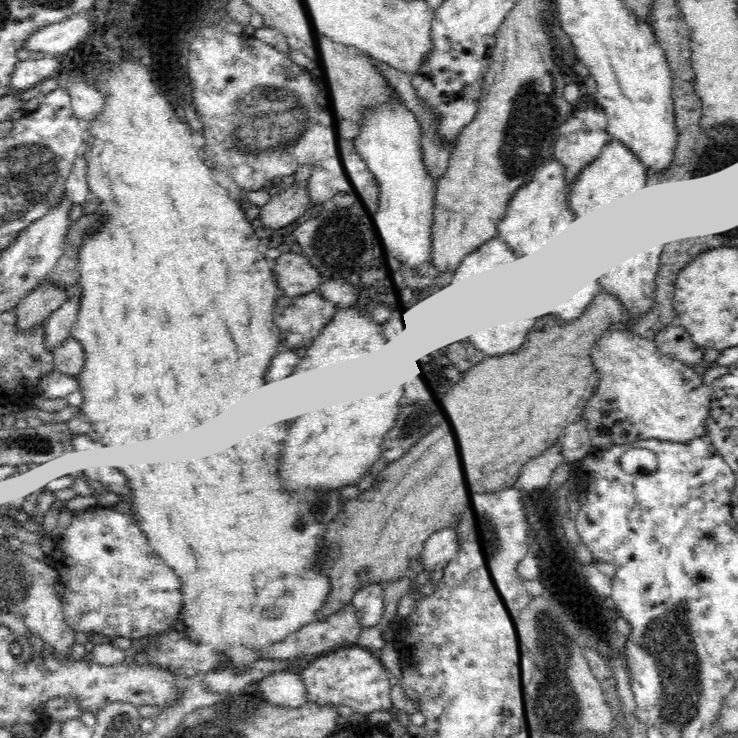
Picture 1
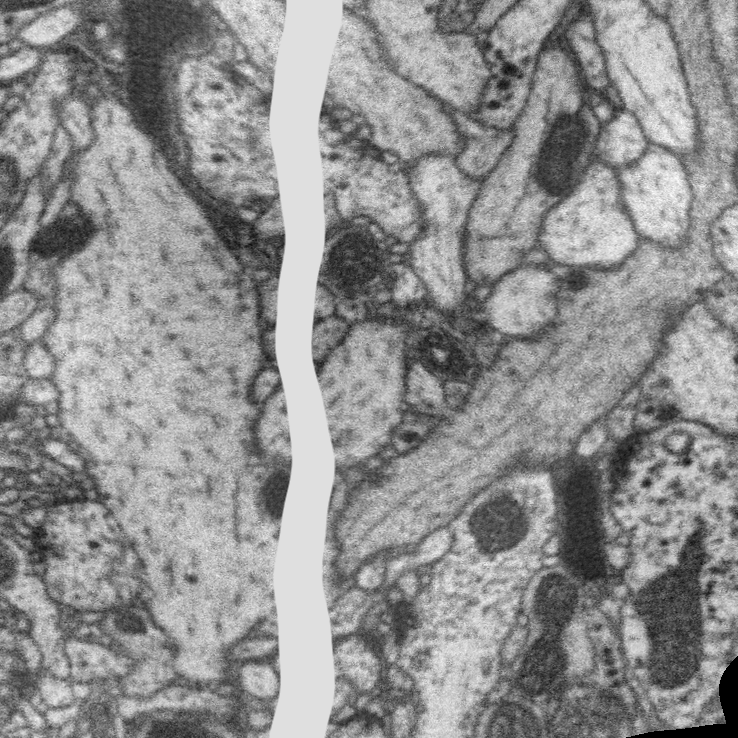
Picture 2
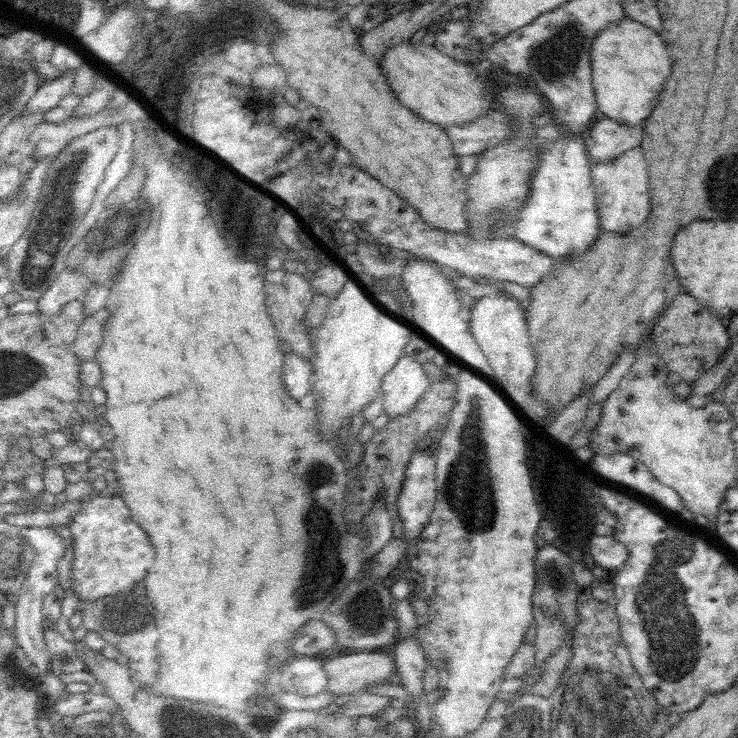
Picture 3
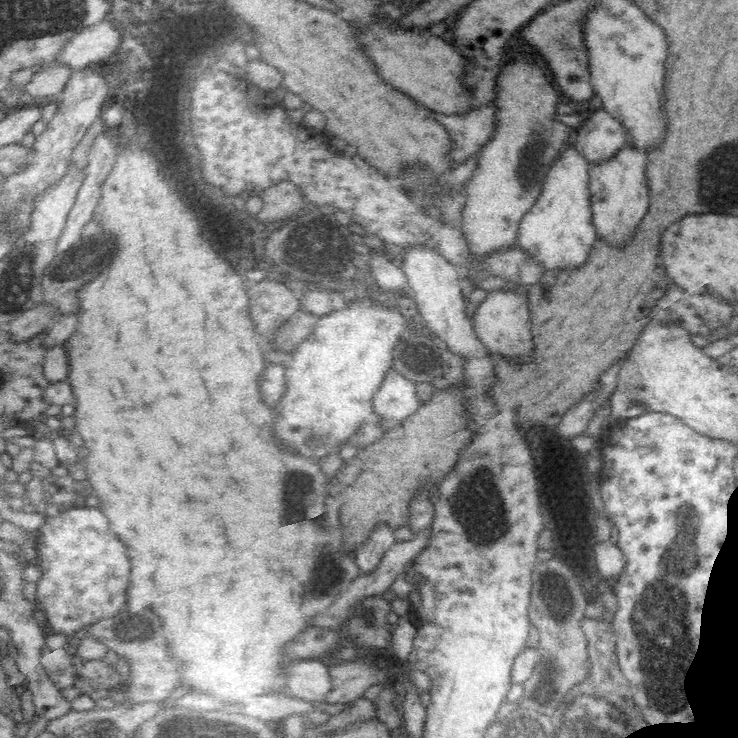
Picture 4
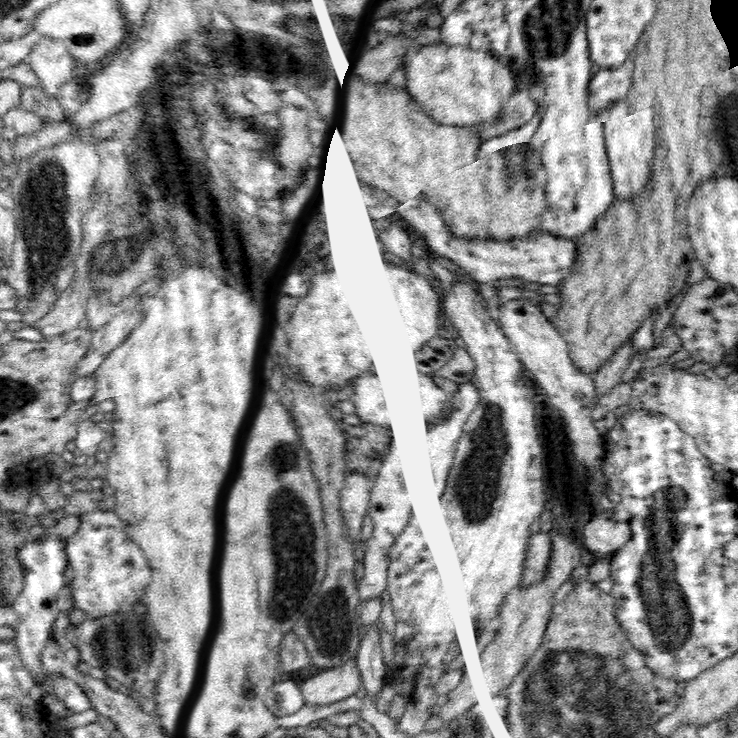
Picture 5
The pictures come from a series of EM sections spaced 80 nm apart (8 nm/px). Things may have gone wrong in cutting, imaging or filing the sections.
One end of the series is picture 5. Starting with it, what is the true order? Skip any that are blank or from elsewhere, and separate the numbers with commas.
5, 3, 4, 2, 1

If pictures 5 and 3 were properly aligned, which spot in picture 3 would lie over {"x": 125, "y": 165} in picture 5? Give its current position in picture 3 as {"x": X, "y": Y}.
{"x": 155, "y": 136}

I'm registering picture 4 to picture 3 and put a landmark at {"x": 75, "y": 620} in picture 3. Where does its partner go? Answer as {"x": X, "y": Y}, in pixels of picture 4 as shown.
{"x": 50, "y": 644}

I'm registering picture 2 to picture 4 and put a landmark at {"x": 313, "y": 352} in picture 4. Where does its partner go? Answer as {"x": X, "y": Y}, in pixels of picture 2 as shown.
{"x": 343, "y": 356}

